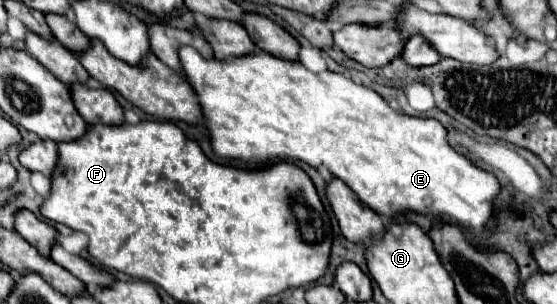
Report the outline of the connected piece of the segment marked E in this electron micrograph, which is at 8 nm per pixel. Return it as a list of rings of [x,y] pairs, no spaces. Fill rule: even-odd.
[[[182,46],[178,48],[178,56],[182,74],[198,96],[214,154],[246,166],[276,164],[288,158],[298,158],[314,168],[322,164],[332,176],[344,180],[364,204],[386,218],[394,218],[404,210],[450,216],[458,224],[468,226],[476,236],[482,234],[484,224],[490,220],[494,212],[492,202],[500,192],[498,180],[494,174],[476,168],[466,156],[456,152],[446,142],[446,130],[438,120],[398,114],[378,92],[354,84],[344,74],[330,70],[314,74],[298,60],[282,60],[264,50],[246,54],[246,58],[222,62],[218,58],[206,60],[198,50]]]

